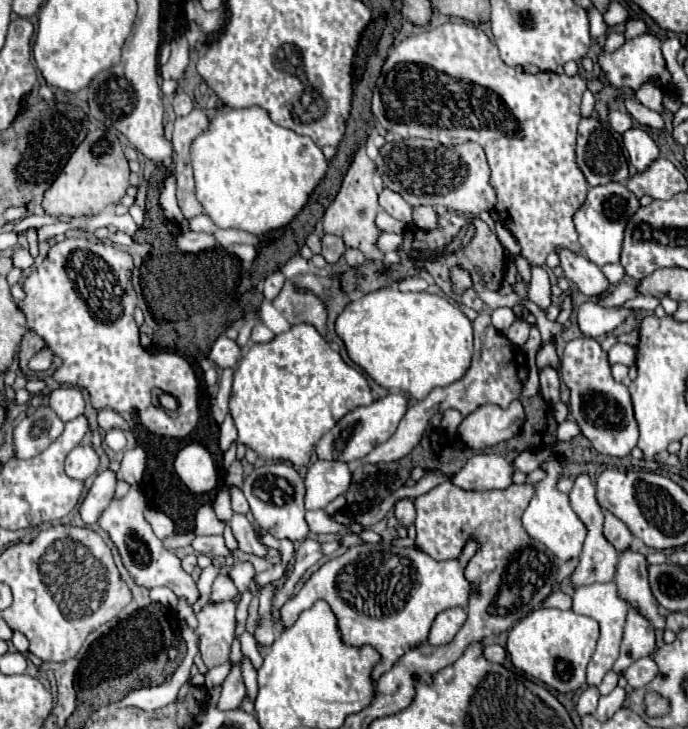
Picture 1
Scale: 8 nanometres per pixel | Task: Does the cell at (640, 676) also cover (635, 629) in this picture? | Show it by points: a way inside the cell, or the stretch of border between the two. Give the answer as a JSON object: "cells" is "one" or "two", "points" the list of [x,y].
{"cells":"two","points":[[622,675],[636,660],[638,660],[638,658],[651,656]]}

